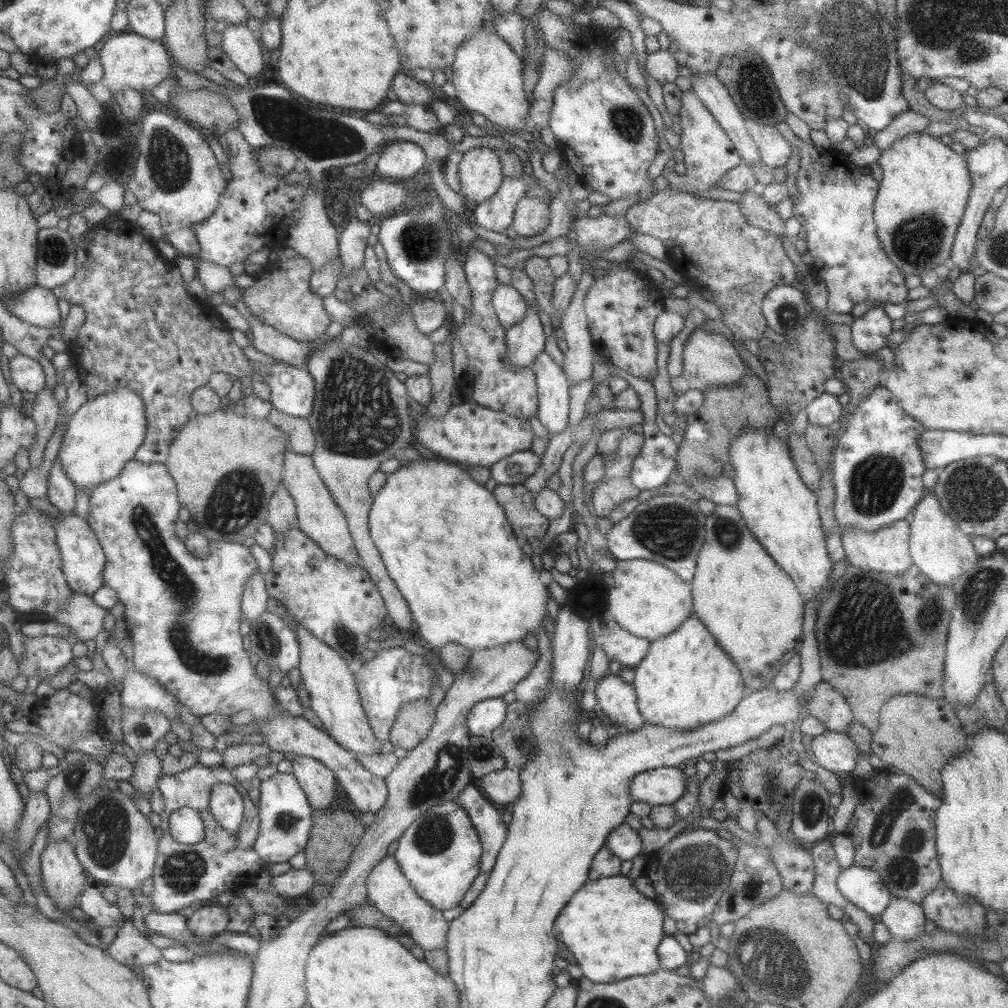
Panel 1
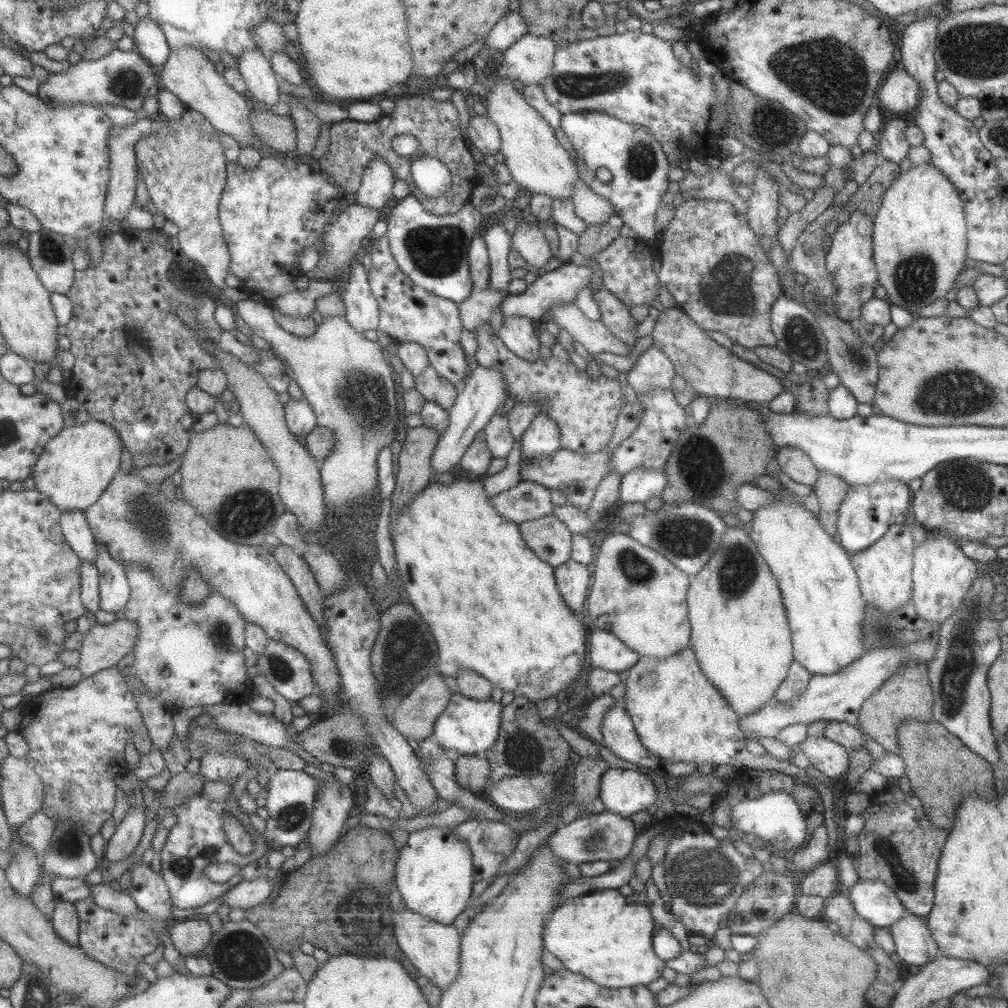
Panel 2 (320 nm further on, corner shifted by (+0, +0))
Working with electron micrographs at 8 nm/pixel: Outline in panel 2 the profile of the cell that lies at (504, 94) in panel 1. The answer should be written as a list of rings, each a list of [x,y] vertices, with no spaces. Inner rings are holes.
[[[498,83],[492,87],[486,96],[481,99],[486,108],[485,116],[497,126],[500,134],[500,151],[504,156],[503,162],[509,169],[510,180],[513,180],[521,190],[528,190],[531,195],[548,194],[552,200],[567,200],[572,195],[572,190],[578,179],[578,170],[575,161],[559,145],[553,135],[553,129],[548,122],[534,109],[529,107],[523,94],[513,88],[513,84]]]

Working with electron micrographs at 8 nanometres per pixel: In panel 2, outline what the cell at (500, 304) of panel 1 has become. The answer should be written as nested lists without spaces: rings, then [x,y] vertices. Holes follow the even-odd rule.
[[[507,317],[501,321],[501,328],[497,332],[501,343],[515,357],[527,360],[527,362],[538,360],[541,346],[532,321],[523,317]]]

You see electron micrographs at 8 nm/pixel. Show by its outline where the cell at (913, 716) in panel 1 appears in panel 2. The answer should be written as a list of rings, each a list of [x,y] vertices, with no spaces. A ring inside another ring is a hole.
[[[904,720],[897,729],[896,737],[899,744],[897,755],[903,759],[904,775],[909,779],[912,794],[921,801],[929,823],[936,828],[942,828],[947,833],[952,829],[955,811],[967,796],[981,798],[981,801],[995,799],[991,765],[971,752],[938,722]]]

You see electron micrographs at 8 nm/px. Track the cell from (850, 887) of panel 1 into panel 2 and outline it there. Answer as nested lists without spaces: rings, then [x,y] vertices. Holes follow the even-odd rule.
[[[858,879],[846,893],[854,912],[876,928],[888,929],[905,914],[897,895],[880,880]]]

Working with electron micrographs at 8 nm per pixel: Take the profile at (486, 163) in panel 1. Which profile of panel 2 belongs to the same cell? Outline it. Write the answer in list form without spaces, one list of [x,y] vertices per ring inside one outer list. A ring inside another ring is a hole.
[[[485,115],[469,117],[466,134],[475,148],[482,154],[491,154],[500,150],[500,134],[495,126]]]

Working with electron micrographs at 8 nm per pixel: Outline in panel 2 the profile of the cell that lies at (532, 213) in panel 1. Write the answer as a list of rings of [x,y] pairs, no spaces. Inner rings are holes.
[[[519,223],[516,225],[516,229],[513,231],[511,246],[519,253],[519,256],[523,258],[525,265],[524,268],[529,272],[534,272],[537,275],[543,272],[541,266],[545,266],[553,254],[549,251],[549,245],[547,239],[543,235],[541,225],[535,223]]]

